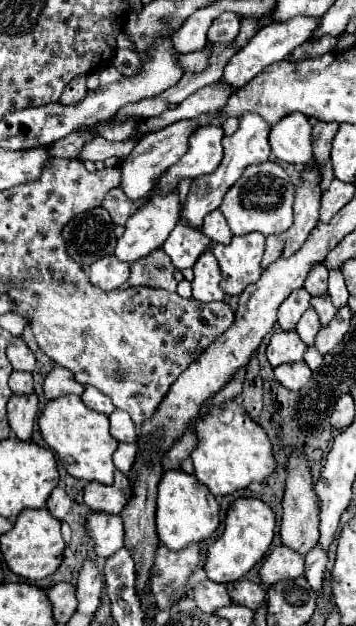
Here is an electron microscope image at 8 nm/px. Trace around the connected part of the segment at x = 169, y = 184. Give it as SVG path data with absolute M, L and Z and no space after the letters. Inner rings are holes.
M211 124L209 128L197 128L197 132L193 132L193 140L189 140L189 152L155 180L147 198L155 194L165 196L175 192L179 182L185 178L193 180L197 176L215 172L223 158L221 138L223 128L217 124Z

